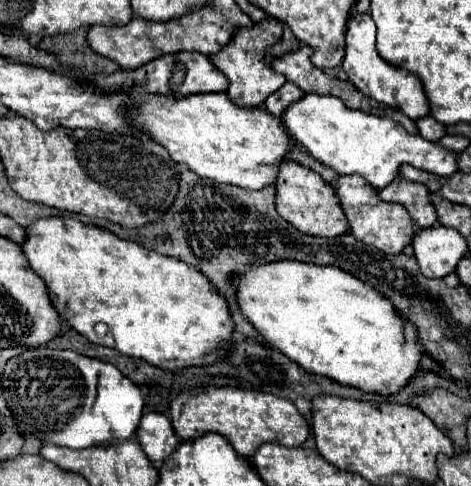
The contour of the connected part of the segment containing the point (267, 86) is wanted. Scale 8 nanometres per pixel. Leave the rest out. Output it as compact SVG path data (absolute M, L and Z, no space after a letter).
M268 17L260 23L254 23L254 27L240 27L230 43L226 47L222 47L222 51L210 55L210 61L212 65L224 73L230 81L230 87L228 87L228 97L242 105L242 107L258 107L264 103L264 99L268 95L272 95L276 89L280 89L284 83L286 83L286 77L272 71L266 63L264 63L264 49L274 45L282 35L282 27L280 27L280 21L274 19L274 17Z

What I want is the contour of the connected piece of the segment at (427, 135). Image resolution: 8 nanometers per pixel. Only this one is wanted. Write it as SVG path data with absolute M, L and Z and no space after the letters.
M430 115L422 117L416 121L416 127L420 131L420 135L428 141L438 141L444 135L444 125L438 125Z

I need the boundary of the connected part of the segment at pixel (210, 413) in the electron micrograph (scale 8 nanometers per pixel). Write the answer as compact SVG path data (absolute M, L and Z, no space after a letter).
M208 387L208 391L200 389L182 389L178 397L170 403L170 419L174 433L180 439L194 439L202 433L220 433L224 435L236 453L242 457L250 457L258 445L270 441L284 447L298 447L308 437L308 423L298 413L292 401L240 387Z

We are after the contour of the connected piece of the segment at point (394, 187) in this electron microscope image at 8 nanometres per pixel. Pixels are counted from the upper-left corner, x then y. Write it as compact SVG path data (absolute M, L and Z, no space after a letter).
M396 177L394 183L378 191L378 197L382 201L394 201L404 205L418 227L432 227L436 223L436 211L430 203L430 195L424 185Z

